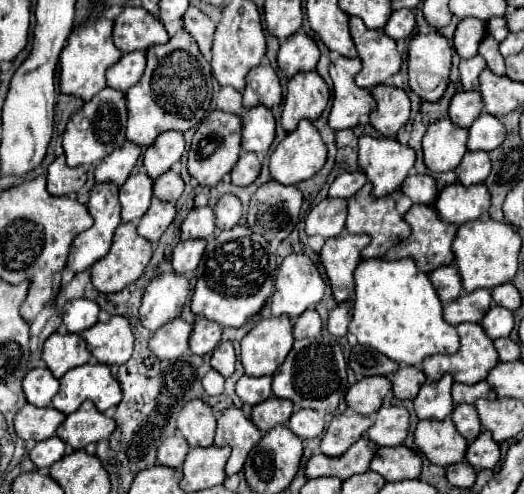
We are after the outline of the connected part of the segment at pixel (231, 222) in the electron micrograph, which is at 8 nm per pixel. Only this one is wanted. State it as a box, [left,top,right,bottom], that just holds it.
[214,194,242,230]

